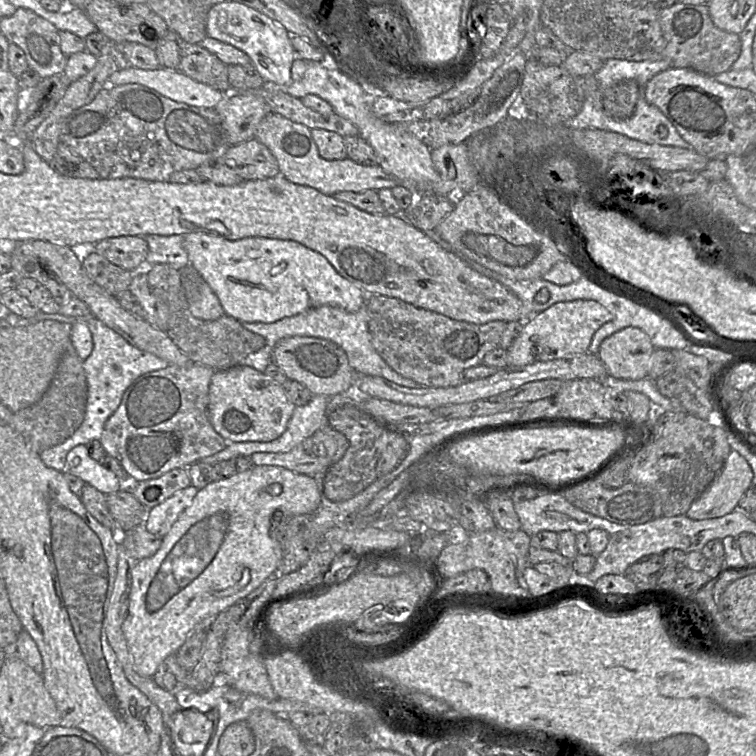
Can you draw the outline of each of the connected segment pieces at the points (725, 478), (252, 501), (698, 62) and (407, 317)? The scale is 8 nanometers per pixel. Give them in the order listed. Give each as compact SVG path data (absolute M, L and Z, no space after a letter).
M731 450L720 473L691 503L686 515L693 520L704 520L736 510L752 480L753 471L746 459Z
M254 466L250 470L213 481L199 490L192 503L163 536L159 550L151 557L139 560L132 571L123 632L134 669L144 677L153 678L159 665L169 655L176 654L195 628L208 623L248 595L275 571L283 557L283 550L272 517L282 522L280 517L309 514L319 505L320 495L313 477L279 466Z
M675 3L660 10L660 27L665 38L663 60L670 68L689 68L716 76L730 70L741 54L740 36L717 28L711 20L707 5Z
M368 295L366 309L368 330L378 354L397 373L425 387L453 387L464 382L464 371L482 364L484 356L499 347L508 323L458 321L383 295Z

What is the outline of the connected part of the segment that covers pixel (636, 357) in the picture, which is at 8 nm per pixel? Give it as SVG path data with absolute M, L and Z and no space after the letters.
M629 326L605 338L597 356L605 365L607 375L623 380L641 380L648 377L654 350L643 330Z

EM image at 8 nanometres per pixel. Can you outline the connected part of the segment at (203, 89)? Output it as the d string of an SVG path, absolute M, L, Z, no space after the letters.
M133 66L113 73L108 85L141 84L175 102L206 109L215 109L226 95L204 83L197 82L178 69L160 67L144 70Z

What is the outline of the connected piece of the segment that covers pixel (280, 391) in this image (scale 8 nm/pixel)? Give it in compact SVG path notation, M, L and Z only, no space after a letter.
M249 366L215 371L209 388L208 413L214 429L228 442L270 442L285 431L295 405L283 386Z

